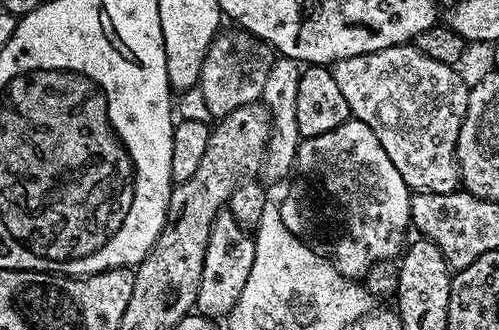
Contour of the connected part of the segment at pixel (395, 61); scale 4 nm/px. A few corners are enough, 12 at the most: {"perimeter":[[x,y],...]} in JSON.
{"perimeter":[[415,45],[331,67],[409,190],[460,186],[470,86]]}

